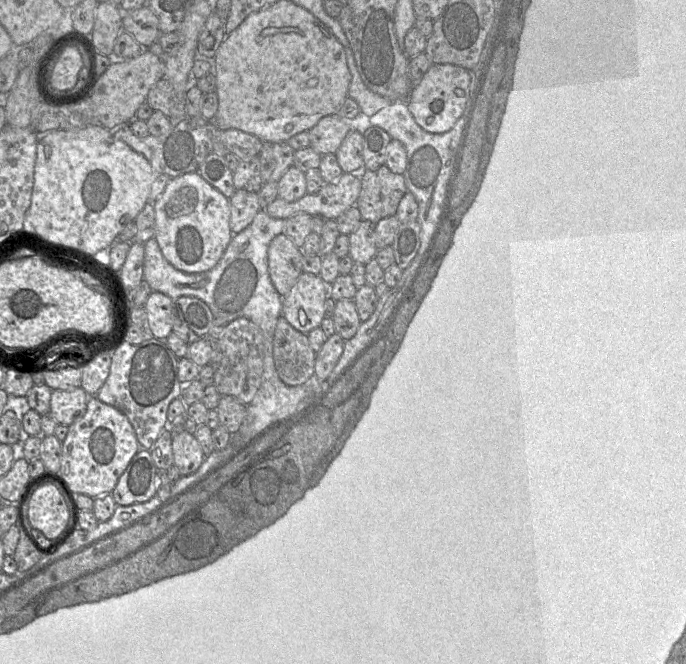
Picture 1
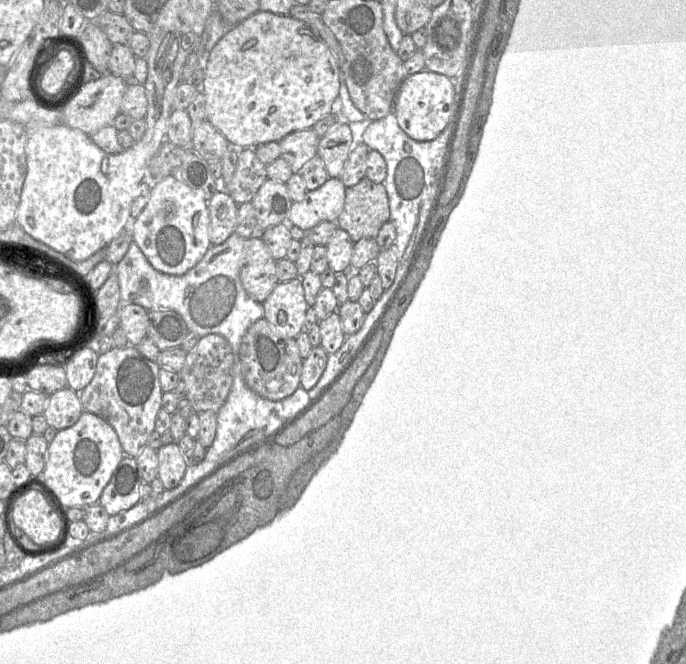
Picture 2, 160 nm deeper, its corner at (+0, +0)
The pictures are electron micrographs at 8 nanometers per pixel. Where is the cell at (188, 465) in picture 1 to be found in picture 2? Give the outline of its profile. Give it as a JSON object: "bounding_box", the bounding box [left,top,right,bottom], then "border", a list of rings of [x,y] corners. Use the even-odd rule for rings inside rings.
{"bounding_box":[157,442,188,490],"border":[[[173,442],[161,446],[157,450],[157,456],[158,478],[166,490],[175,488],[183,479],[188,467],[188,462],[182,456],[178,444]]]}

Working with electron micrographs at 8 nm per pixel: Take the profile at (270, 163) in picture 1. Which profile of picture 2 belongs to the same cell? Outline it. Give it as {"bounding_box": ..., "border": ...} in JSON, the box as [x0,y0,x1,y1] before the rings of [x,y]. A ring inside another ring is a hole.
{"bounding_box":[224,148,268,205],"border":[[[238,148],[238,161],[236,170],[224,191],[241,205],[251,202],[261,185],[268,179],[266,165],[262,163],[254,148]]]}

